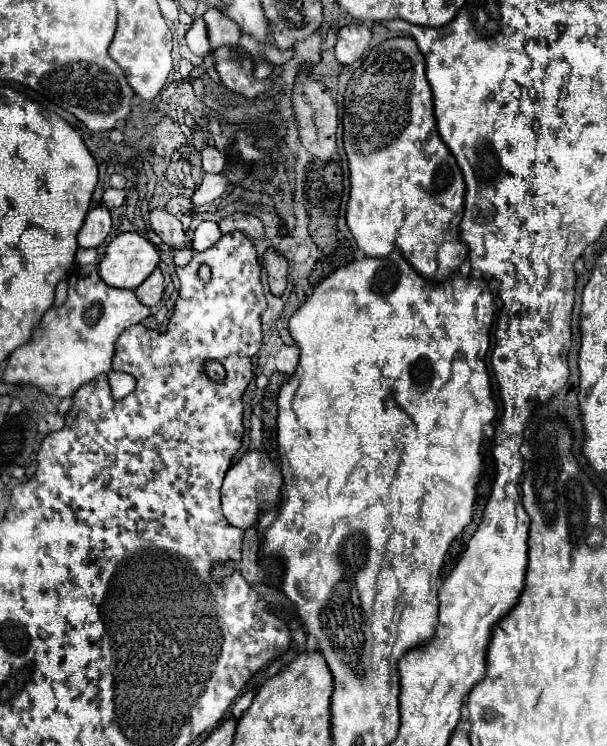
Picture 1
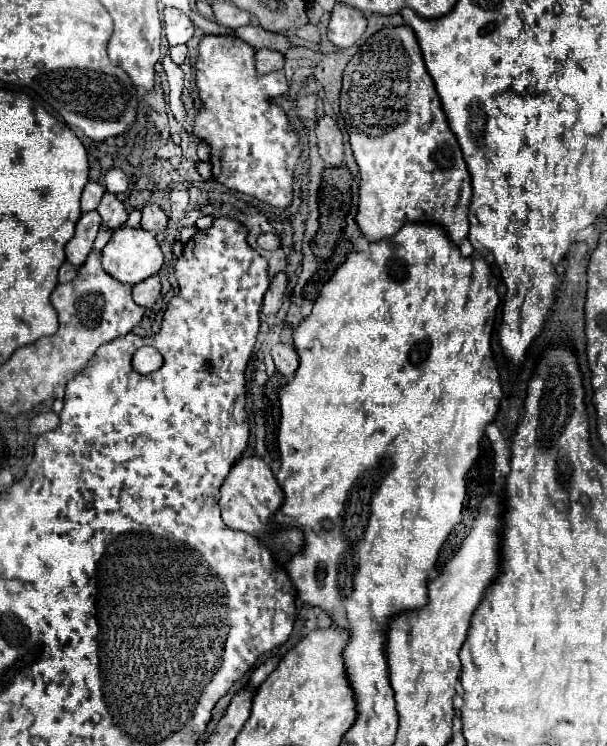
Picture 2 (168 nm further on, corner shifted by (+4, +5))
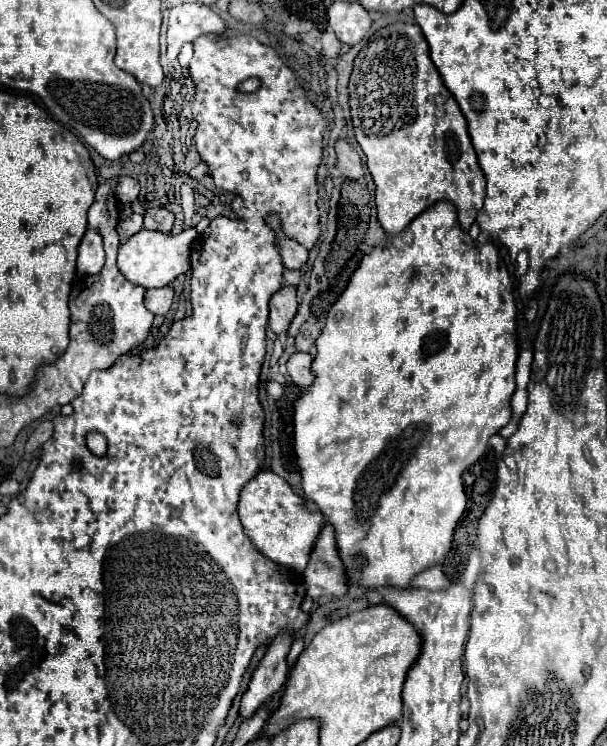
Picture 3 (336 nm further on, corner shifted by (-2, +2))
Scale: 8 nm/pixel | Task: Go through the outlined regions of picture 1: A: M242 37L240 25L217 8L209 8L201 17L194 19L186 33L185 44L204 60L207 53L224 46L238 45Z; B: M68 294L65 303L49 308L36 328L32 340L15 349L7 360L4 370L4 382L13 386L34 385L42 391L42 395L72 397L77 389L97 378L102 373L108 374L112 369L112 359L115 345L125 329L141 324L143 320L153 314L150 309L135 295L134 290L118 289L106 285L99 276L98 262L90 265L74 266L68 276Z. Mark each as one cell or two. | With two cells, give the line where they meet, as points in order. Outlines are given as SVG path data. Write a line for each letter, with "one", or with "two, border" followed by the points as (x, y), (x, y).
A: two, border (202, 17), (207, 28), (211, 50)
B: one

